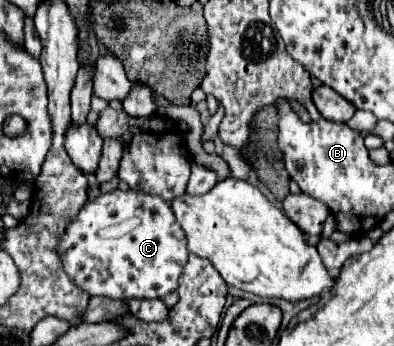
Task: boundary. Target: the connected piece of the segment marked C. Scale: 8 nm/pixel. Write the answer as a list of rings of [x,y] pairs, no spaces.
[[[120,188],[100,194],[92,202],[86,202],[78,216],[68,222],[64,234],[60,236],[56,252],[66,276],[72,280],[74,286],[84,290],[88,296],[122,302],[128,302],[132,298],[154,300],[174,292],[190,254],[186,248],[186,234],[182,232],[178,220],[174,220],[174,212],[166,200],[162,200],[160,196]]]

